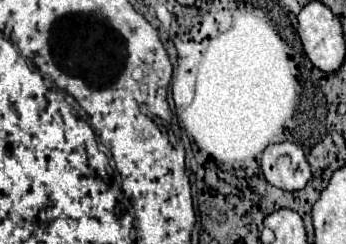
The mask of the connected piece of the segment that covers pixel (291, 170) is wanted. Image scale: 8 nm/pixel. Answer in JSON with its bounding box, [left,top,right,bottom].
[263,143,311,191]

